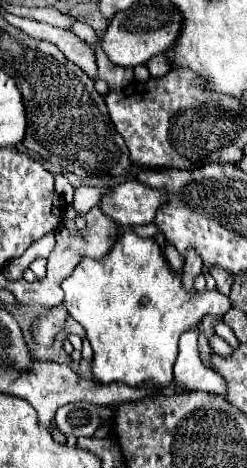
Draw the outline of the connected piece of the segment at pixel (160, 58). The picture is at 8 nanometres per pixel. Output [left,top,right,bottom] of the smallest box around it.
[147,55,171,77]

